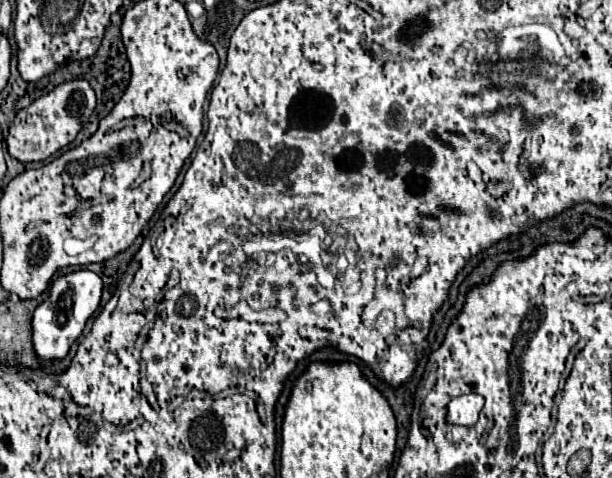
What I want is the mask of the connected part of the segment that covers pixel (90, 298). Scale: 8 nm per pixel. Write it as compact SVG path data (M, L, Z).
M77 270L53 280L49 288L49 298L45 298L33 314L33 350L39 360L53 362L63 360L69 354L69 348L81 336L89 316L99 306L101 288L101 278L89 270Z

